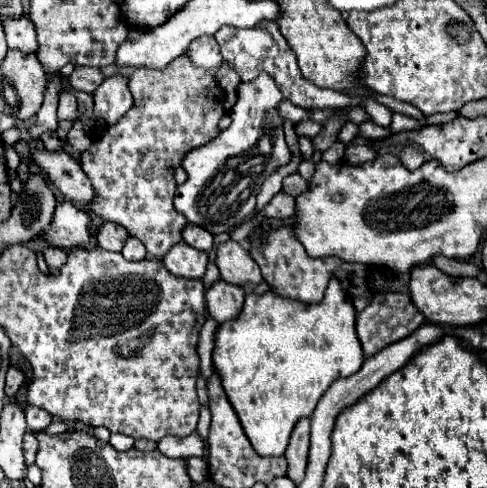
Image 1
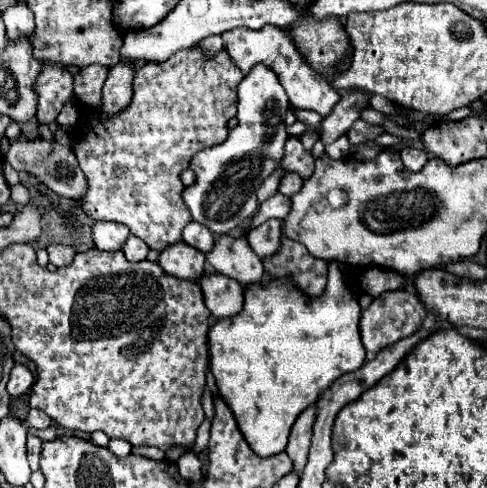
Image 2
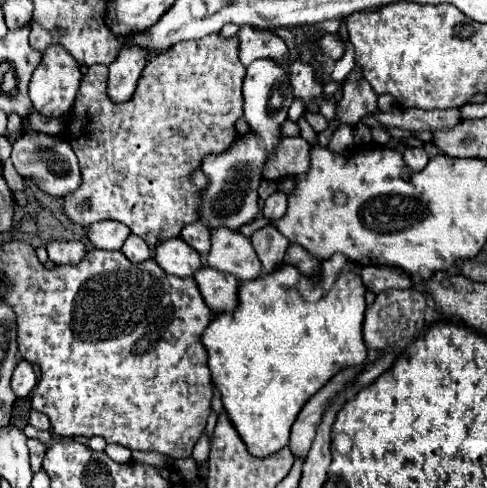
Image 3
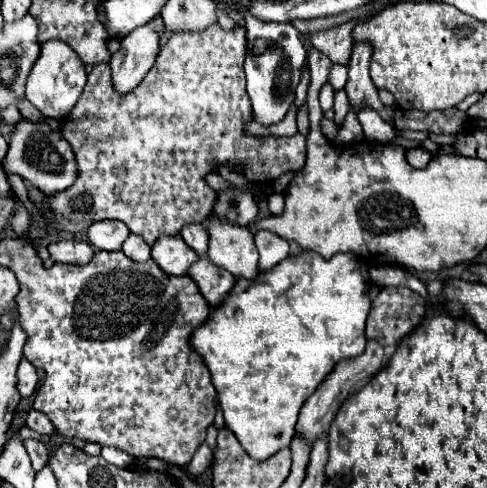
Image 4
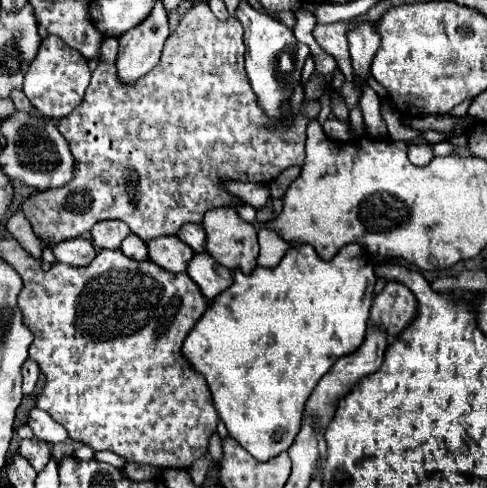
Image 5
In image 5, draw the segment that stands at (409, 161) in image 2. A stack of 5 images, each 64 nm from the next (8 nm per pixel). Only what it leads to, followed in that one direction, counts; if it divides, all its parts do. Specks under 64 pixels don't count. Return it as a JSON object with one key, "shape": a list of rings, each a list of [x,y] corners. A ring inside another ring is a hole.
{"shape":[[[410,144],[408,146],[408,160],[414,166],[426,166],[432,158],[434,158],[434,154],[428,144]]]}

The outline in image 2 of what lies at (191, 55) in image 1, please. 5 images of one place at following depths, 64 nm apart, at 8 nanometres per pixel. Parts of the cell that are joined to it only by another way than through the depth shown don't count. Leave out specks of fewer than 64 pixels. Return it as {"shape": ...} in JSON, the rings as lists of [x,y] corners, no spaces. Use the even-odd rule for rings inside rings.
{"shape":[[[213,35],[201,40],[198,45],[207,58],[216,55],[223,48],[223,41],[220,35]]]}

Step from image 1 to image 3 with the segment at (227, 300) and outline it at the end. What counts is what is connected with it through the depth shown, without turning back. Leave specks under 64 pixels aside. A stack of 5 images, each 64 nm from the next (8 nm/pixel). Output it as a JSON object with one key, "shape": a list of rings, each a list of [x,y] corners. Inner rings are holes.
{"shape":[[[204,266],[200,272],[196,272],[194,280],[202,292],[204,302],[214,314],[232,312],[238,306],[238,280],[234,276]]]}

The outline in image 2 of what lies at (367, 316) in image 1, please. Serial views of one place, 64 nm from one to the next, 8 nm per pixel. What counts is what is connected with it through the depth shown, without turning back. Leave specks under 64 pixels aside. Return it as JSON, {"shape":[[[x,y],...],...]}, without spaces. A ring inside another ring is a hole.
{"shape":[[[402,290],[384,292],[378,298],[374,298],[366,310],[362,310],[362,316],[360,316],[362,344],[368,352],[376,354],[382,348],[386,348],[386,346],[390,346],[390,344],[394,344],[406,336],[412,336],[416,330],[420,330],[424,318],[426,318],[426,310],[420,304],[416,294],[402,292]]]}

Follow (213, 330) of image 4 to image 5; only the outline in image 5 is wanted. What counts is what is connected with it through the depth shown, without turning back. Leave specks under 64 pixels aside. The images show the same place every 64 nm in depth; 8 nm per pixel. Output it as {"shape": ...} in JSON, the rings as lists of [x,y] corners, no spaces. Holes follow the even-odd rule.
{"shape":[[[348,244],[344,246],[332,260],[322,260],[316,250],[312,250],[310,246],[296,246],[296,248],[290,248],[286,252],[286,256],[280,260],[280,264],[276,268],[260,268],[256,266],[256,272],[252,272],[252,276],[240,276],[240,272],[234,272],[234,284],[224,290],[220,296],[216,296],[216,300],[210,302],[208,310],[204,312],[204,316],[196,322],[196,326],[190,330],[188,338],[184,340],[184,346],[182,346],[182,352],[184,356],[190,360],[190,364],[194,364],[194,368],[200,370],[200,374],[206,376],[206,382],[210,386],[210,392],[212,392],[212,400],[214,400],[214,406],[218,410],[218,416],[224,420],[226,428],[228,428],[228,434],[232,438],[236,438],[236,442],[248,450],[258,462],[266,462],[274,456],[278,456],[280,452],[288,450],[290,444],[294,442],[298,430],[300,430],[300,416],[302,416],[302,410],[304,410],[304,404],[308,400],[308,396],[312,394],[312,390],[316,388],[318,380],[332,368],[332,364],[342,358],[342,356],[348,356],[352,352],[356,352],[362,342],[364,342],[364,334],[366,334],[366,322],[368,322],[368,316],[370,316],[370,306],[372,306],[372,284],[376,278],[374,274],[374,266],[366,260],[366,252],[356,246],[356,244]]]}

